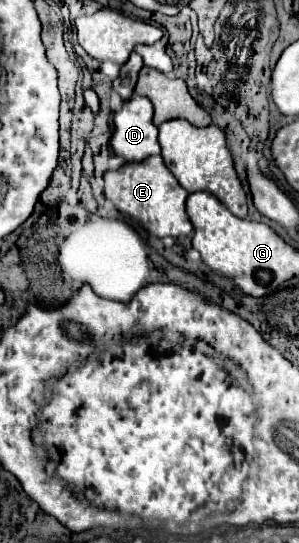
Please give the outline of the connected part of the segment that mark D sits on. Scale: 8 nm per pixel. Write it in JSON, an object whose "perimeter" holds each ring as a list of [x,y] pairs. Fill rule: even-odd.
{"perimeter":[[[134,95],[114,115],[112,149],[126,161],[144,161],[146,157],[160,155],[158,127],[152,123],[152,103],[146,97]]]}

